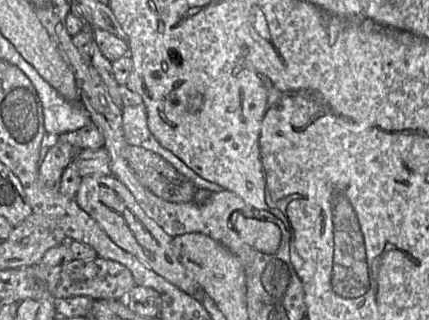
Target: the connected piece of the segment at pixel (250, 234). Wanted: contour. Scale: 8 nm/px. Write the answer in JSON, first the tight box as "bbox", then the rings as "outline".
{"bbox":[232,216,282,254],"outline":[[[233,216],[232,223],[239,237],[256,250],[272,254],[279,249],[282,232],[275,223],[243,216]]]}

